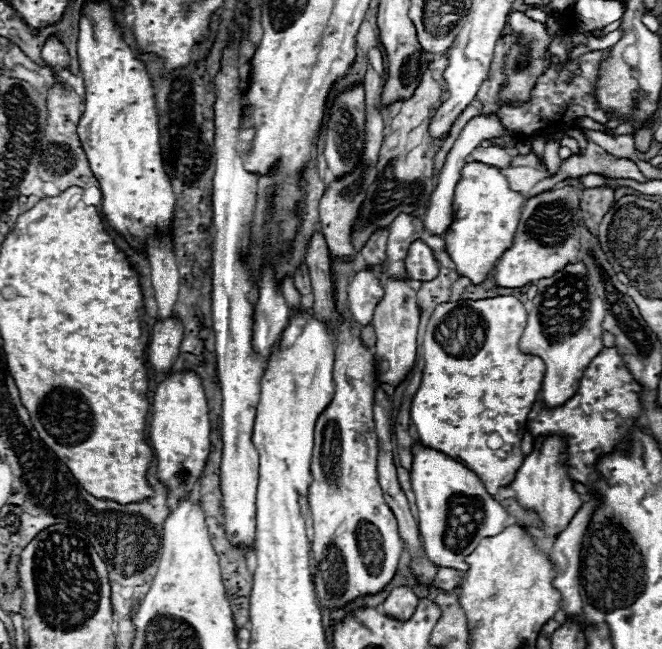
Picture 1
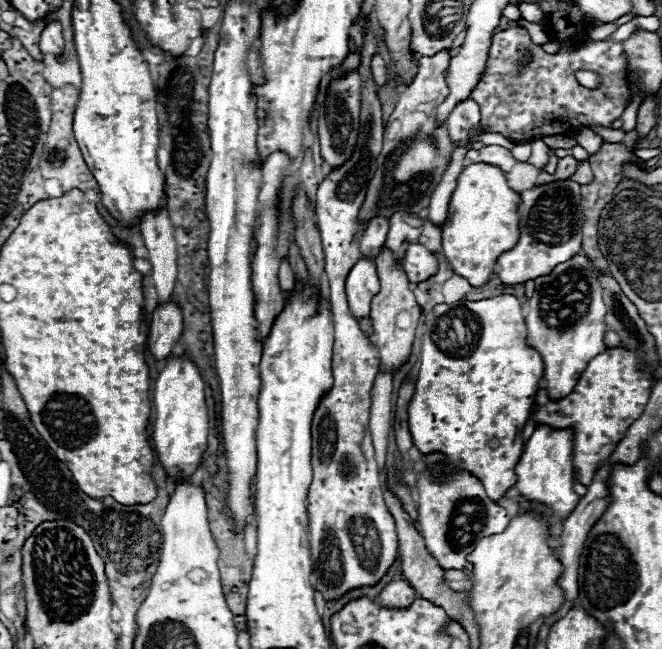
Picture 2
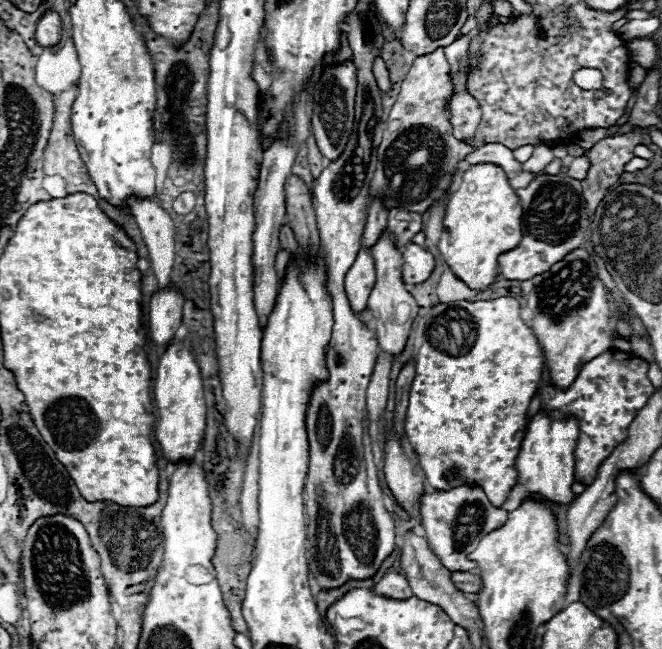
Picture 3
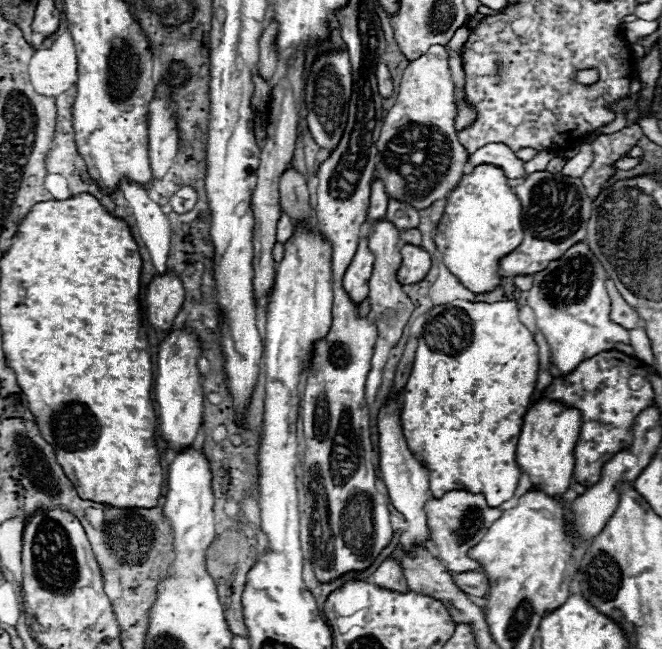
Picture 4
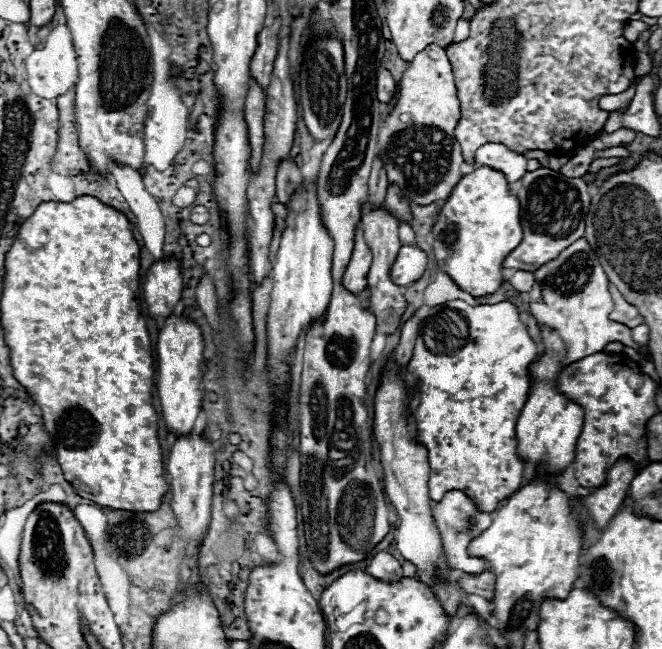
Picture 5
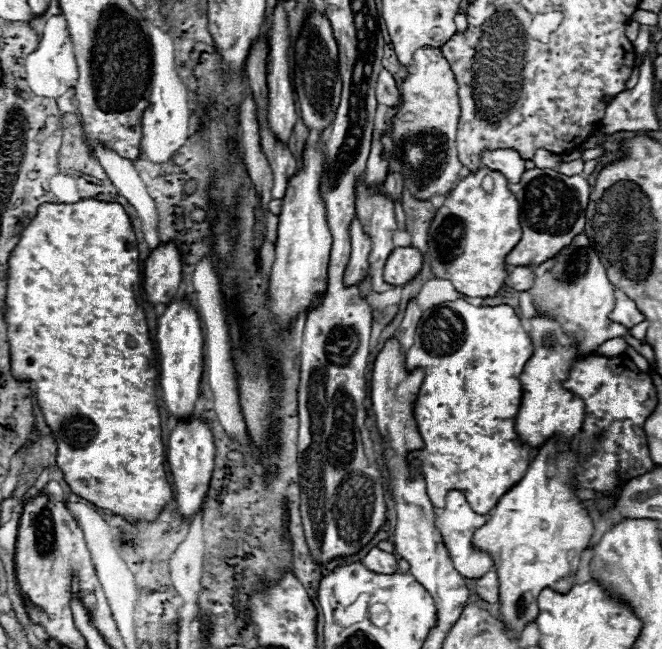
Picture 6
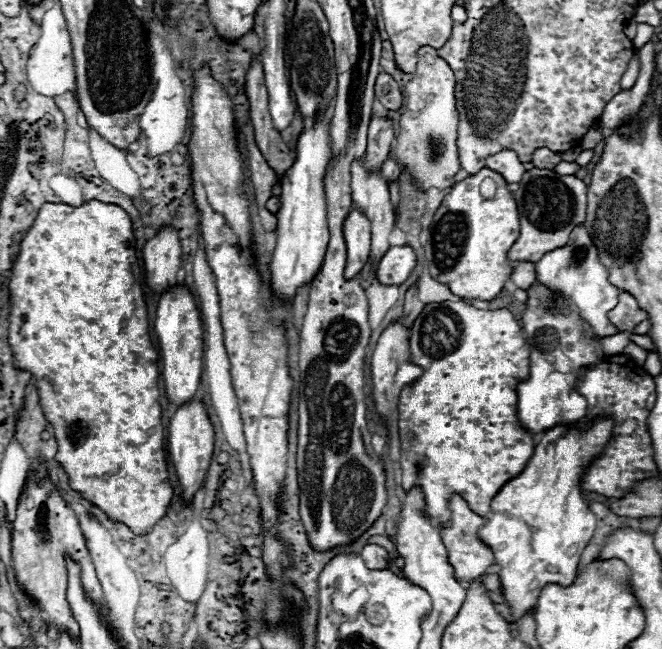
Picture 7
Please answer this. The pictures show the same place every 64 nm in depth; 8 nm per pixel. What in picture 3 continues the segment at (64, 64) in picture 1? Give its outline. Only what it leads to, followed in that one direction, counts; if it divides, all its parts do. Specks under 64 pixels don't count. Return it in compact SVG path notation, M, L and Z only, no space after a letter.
M46 12L36 28L36 40L42 48L52 48L60 42L62 36L62 20L56 12Z

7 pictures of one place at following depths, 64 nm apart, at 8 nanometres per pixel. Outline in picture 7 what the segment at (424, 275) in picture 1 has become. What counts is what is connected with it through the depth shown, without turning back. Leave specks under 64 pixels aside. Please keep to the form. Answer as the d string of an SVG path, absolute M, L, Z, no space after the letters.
M392 246L380 260L376 278L384 286L402 284L416 266L416 252L410 246Z

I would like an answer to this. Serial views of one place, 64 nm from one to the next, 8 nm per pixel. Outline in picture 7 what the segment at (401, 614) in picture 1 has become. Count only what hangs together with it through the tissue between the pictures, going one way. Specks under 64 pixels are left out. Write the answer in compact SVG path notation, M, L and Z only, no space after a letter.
M376 544L364 546L362 560L364 560L364 564L368 564L368 568L376 568L376 570L388 568L388 552Z

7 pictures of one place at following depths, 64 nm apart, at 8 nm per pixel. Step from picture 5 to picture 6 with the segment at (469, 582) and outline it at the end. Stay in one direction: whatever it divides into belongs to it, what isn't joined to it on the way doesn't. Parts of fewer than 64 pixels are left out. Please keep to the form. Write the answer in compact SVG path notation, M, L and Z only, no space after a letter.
M494 570L486 572L474 582L474 592L486 602L498 602L498 576Z

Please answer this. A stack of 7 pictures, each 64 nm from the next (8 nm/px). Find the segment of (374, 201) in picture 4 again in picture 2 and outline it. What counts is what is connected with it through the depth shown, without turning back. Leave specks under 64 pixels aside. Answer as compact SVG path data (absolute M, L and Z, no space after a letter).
M374 218L364 230L364 236L360 242L360 254L374 260L380 254L382 246L386 244L386 236L388 236L388 220Z

